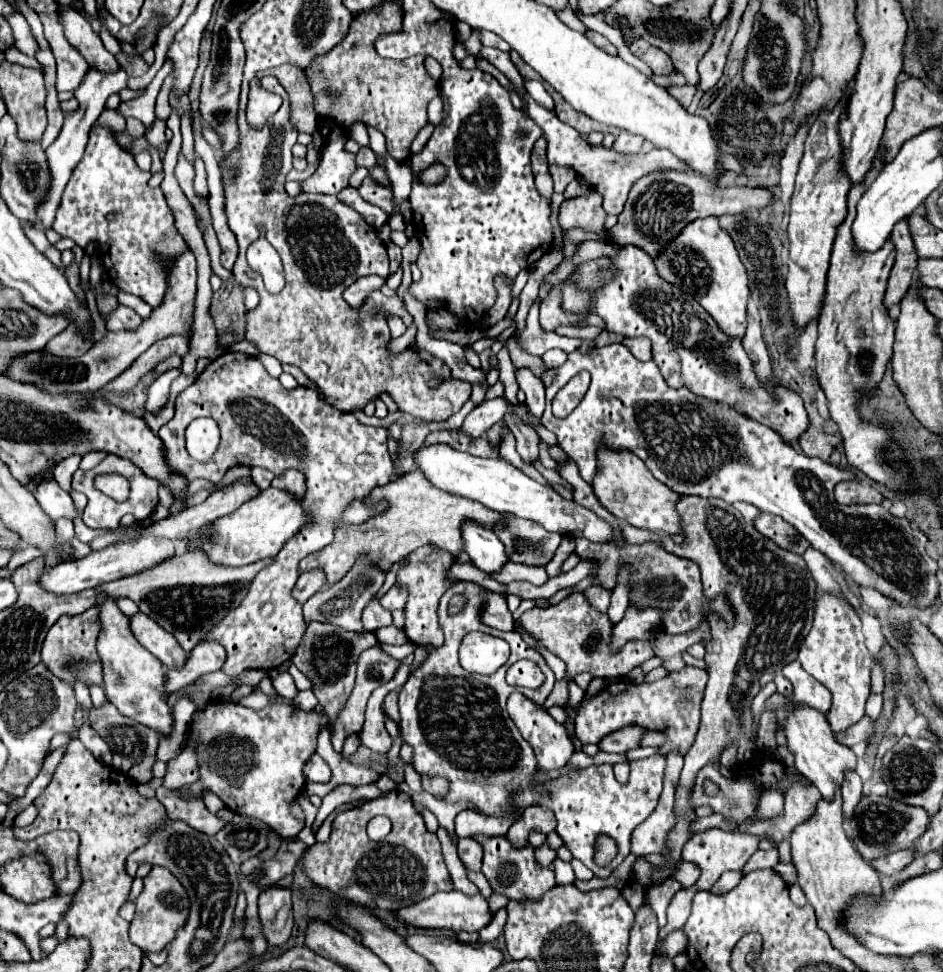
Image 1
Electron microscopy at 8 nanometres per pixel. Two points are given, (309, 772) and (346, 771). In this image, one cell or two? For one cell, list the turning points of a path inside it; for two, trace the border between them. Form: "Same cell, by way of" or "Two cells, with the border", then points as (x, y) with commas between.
Two cells, with the border (316, 753), (328, 763), (332, 771), (330, 782), (324, 784)

